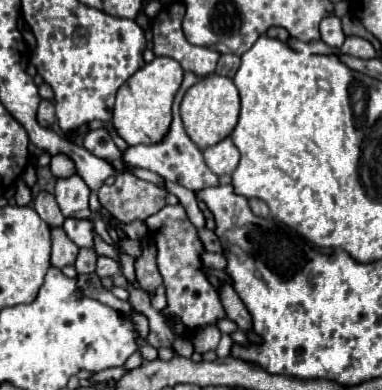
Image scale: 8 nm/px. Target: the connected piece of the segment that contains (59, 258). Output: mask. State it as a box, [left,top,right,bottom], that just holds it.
[51,228,79,268]

